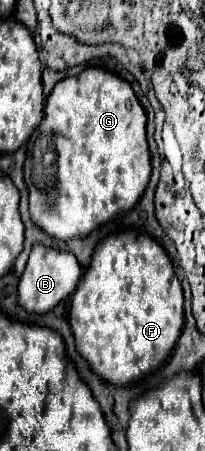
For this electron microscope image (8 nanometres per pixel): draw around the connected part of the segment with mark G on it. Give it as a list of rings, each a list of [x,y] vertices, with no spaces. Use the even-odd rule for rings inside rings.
[[[88,67],[76,77],[60,81],[46,99],[44,119],[26,145],[24,181],[30,191],[30,217],[58,241],[86,237],[118,213],[130,211],[150,179],[150,151],[146,143],[146,113],[132,85],[108,69]]]

